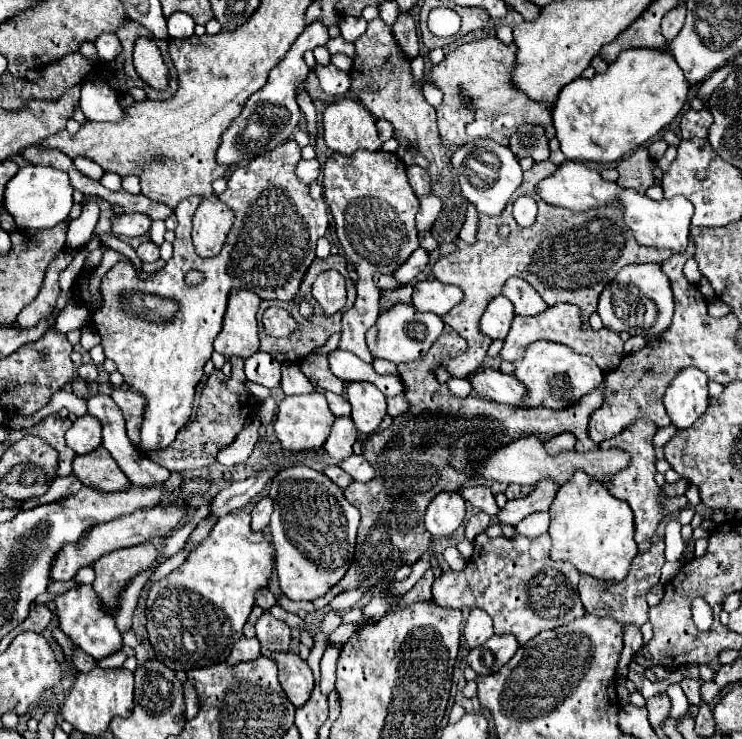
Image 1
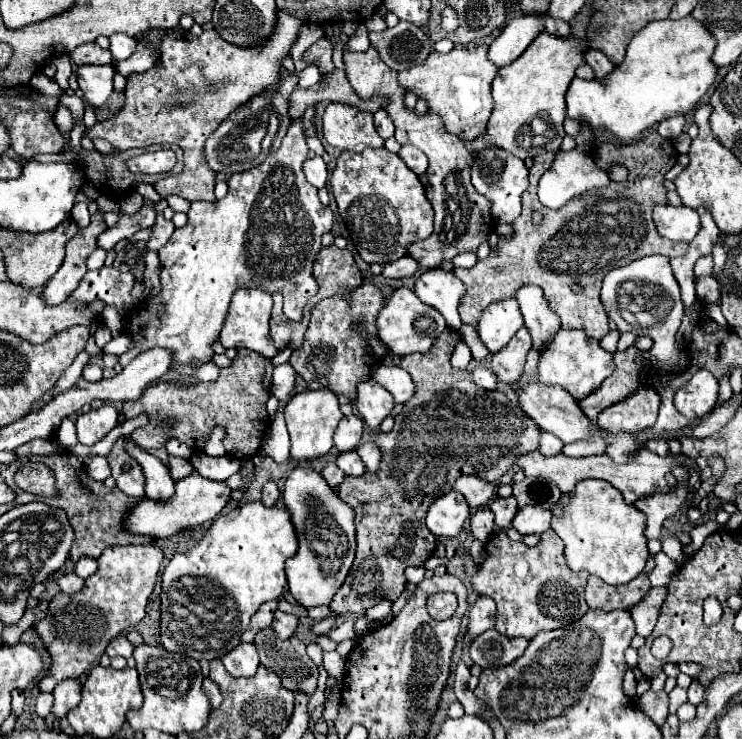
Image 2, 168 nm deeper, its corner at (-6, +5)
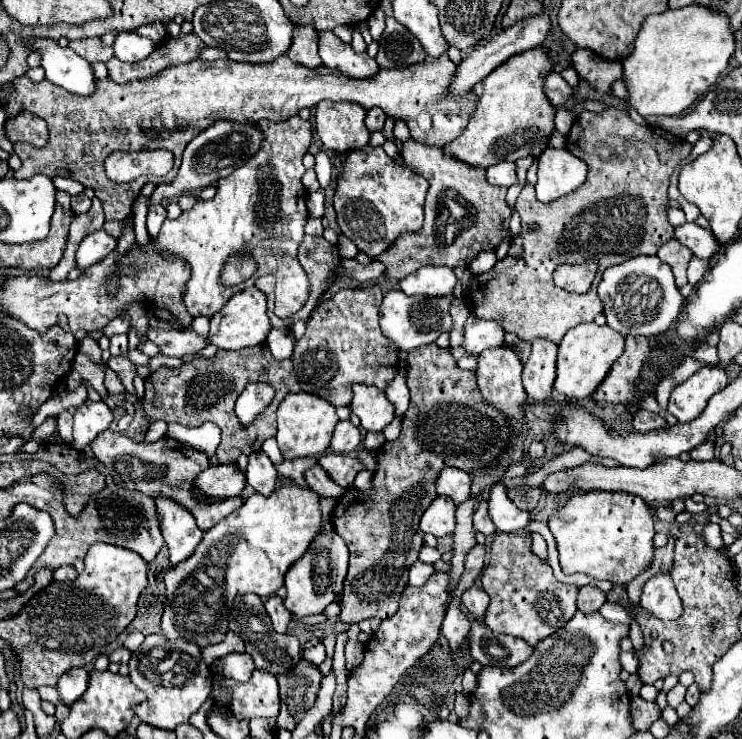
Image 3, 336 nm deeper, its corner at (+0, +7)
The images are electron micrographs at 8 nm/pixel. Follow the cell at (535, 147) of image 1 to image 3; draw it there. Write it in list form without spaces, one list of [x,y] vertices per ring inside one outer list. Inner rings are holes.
[[[538,46],[516,54],[508,62],[494,68],[474,86],[474,92],[480,96],[480,100],[466,130],[454,142],[444,146],[444,150],[466,164],[482,168],[500,160],[516,162],[524,156],[534,156],[534,160],[538,160],[556,130],[556,108],[550,104],[544,92],[544,80],[550,72],[554,72],[554,66],[556,60],[548,56],[544,46]]]

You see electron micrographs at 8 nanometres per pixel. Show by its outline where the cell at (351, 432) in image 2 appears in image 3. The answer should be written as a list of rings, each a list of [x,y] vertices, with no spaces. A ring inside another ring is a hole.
[[[340,420],[332,436],[332,444],[330,444],[332,452],[350,454],[356,452],[358,446],[360,446],[360,430],[350,420]]]

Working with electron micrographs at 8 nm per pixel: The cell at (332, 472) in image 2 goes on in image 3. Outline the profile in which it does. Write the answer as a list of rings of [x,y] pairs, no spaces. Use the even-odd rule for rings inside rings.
[[[314,464],[310,470],[306,470],[304,476],[306,476],[306,482],[310,484],[310,488],[316,490],[316,494],[320,494],[320,496],[340,498],[344,494],[344,488],[340,488],[336,482],[332,482],[320,464]]]

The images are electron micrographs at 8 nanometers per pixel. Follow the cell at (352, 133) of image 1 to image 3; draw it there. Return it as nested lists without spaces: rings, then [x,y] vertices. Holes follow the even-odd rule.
[[[322,100],[316,106],[316,132],[322,146],[336,152],[362,150],[370,142],[364,118],[366,110],[360,104]]]

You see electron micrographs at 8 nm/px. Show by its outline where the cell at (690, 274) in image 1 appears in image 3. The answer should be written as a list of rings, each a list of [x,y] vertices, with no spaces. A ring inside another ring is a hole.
[[[694,256],[690,260],[690,266],[688,266],[688,282],[696,286],[702,280],[702,276],[704,276],[706,270],[708,270],[708,260],[702,260],[702,258]]]

